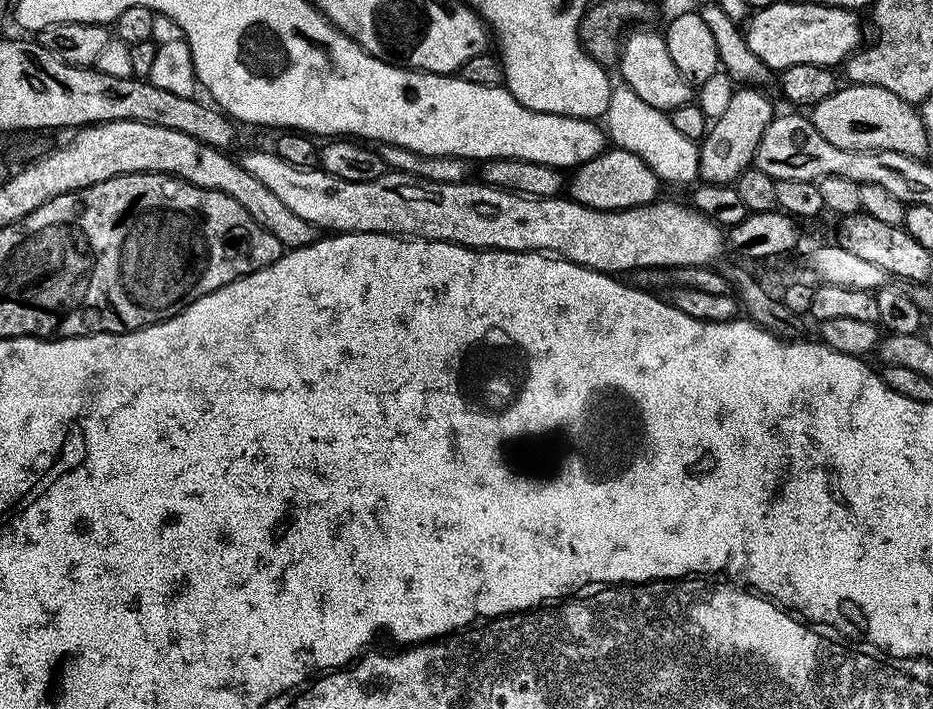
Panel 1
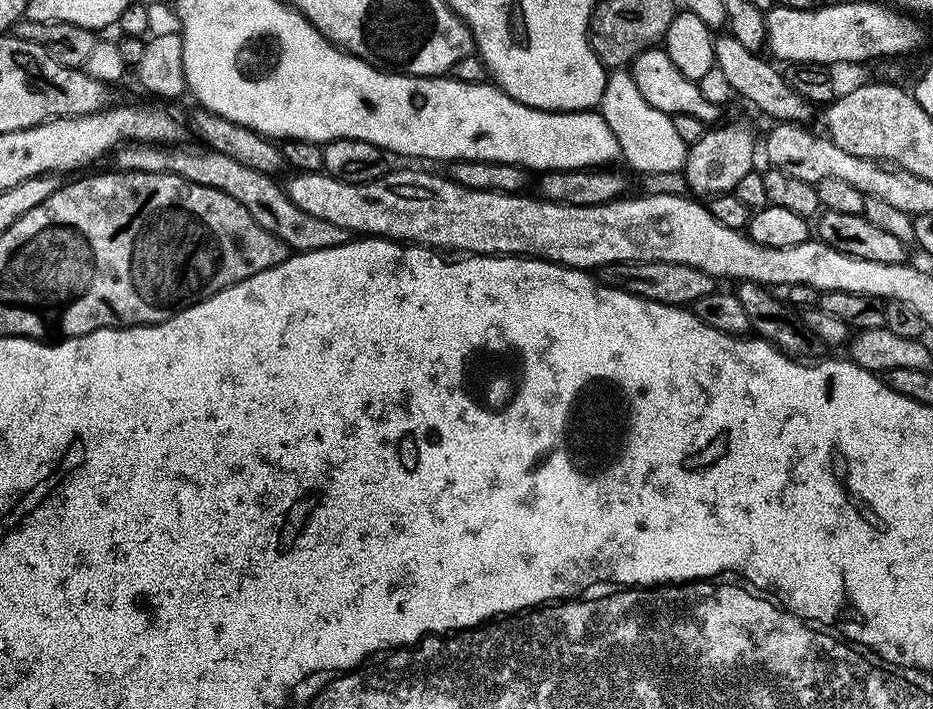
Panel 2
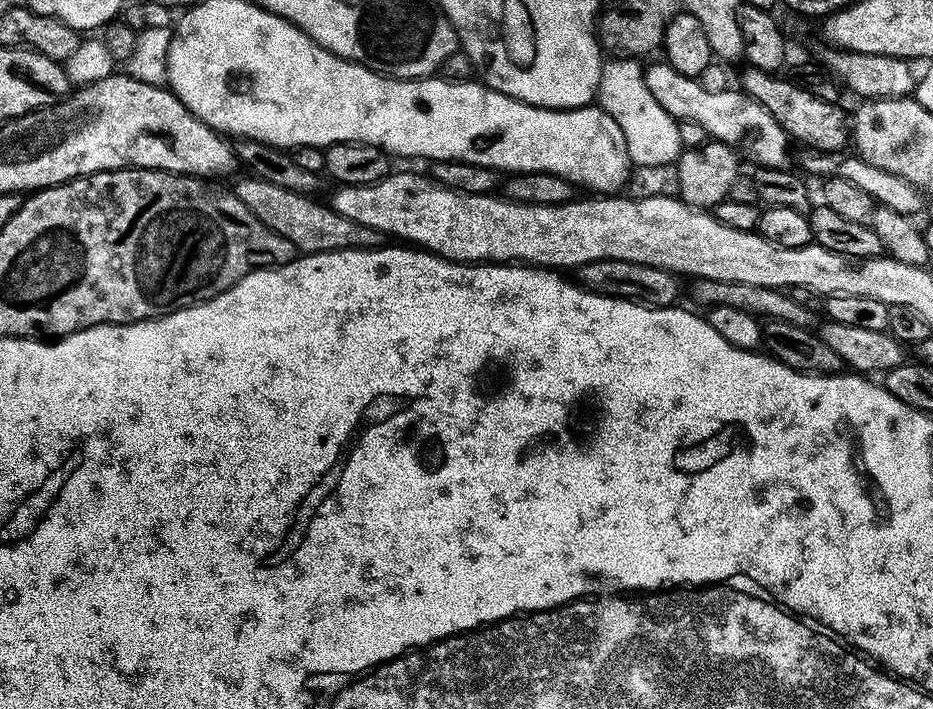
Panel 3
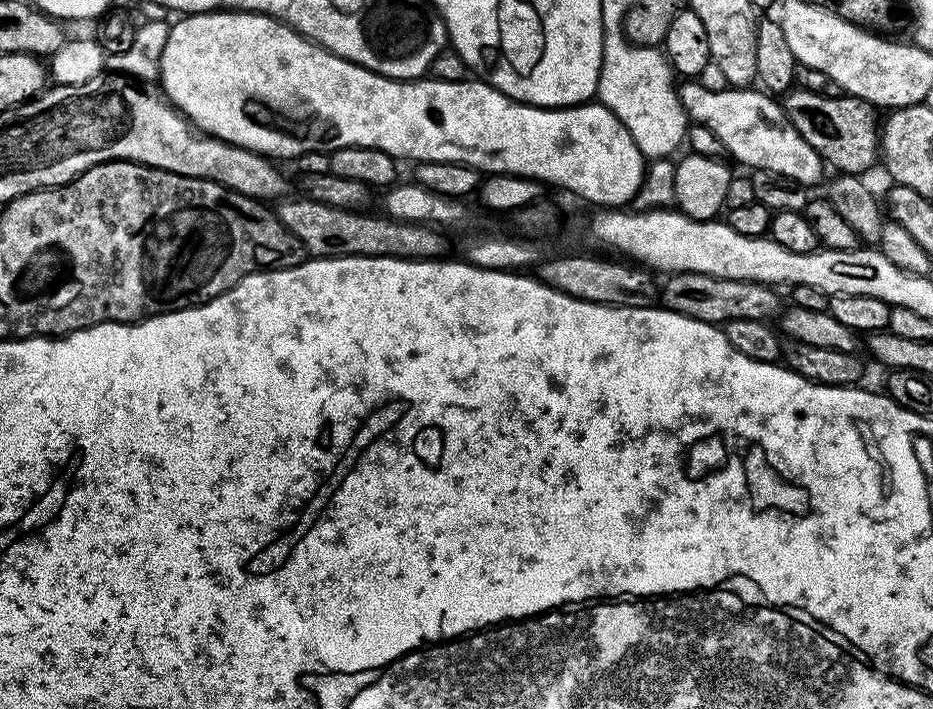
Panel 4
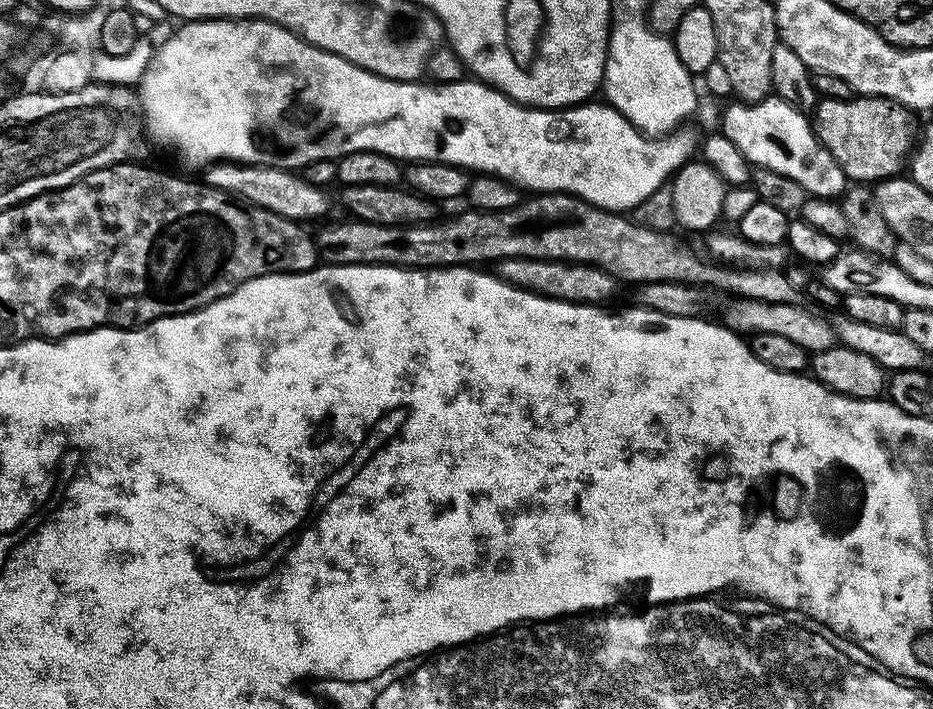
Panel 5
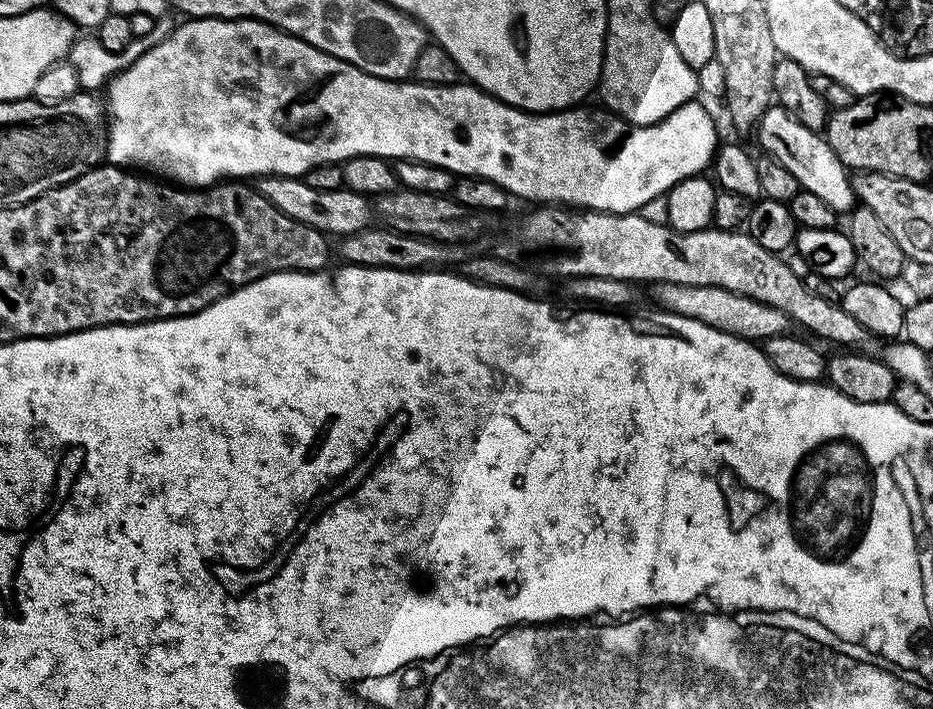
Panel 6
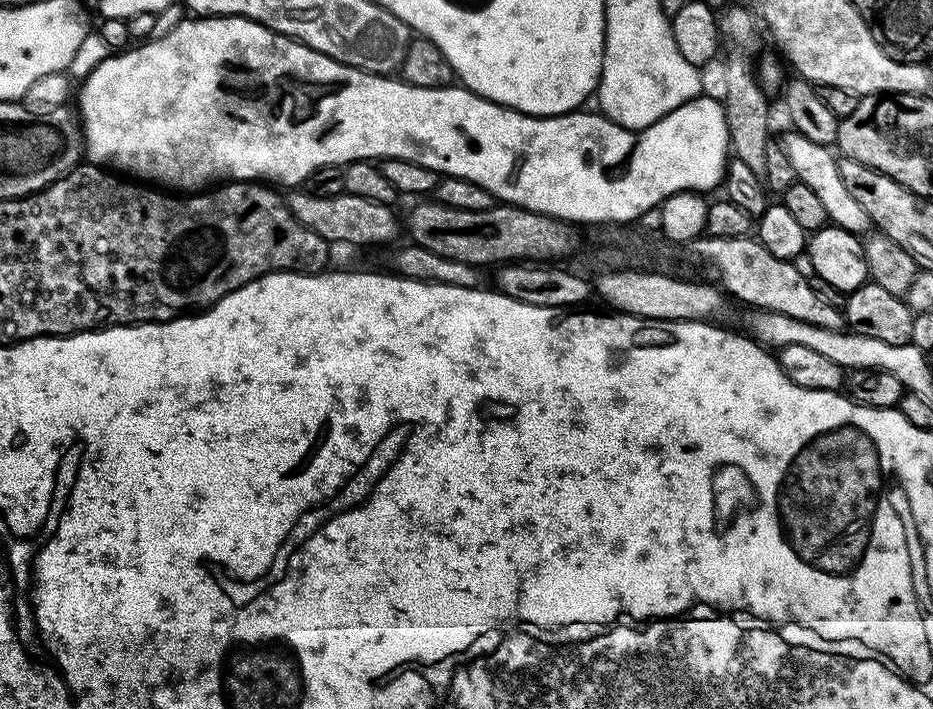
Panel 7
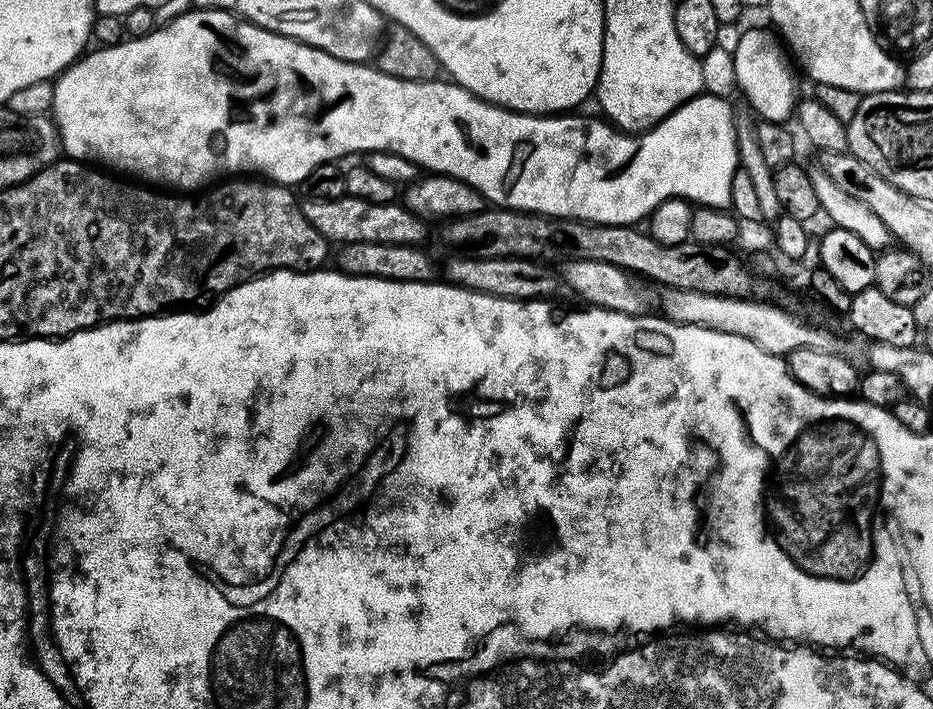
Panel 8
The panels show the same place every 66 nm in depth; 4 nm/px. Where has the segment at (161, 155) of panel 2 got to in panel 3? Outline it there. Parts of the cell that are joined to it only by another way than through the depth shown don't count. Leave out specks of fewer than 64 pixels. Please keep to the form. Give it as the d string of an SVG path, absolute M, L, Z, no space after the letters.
M247 174L230 191L246 206L248 210L267 228L272 228L282 238L286 238L296 248L297 253L341 252L351 248L378 248L382 244L382 234L362 222L354 222L338 214L327 203L319 204L312 196L303 196L294 190L274 186L261 176Z

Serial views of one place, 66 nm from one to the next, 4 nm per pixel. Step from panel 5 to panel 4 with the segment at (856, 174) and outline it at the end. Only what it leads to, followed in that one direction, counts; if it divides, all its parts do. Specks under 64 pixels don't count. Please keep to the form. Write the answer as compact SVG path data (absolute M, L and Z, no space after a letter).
M792 90L783 97L782 107L784 109L784 114L787 116L788 121L792 123L793 126L798 130L798 134L802 134L802 138L806 138L806 142L810 142L810 146L814 146L814 150L819 156L824 157L825 161L829 165L832 164L837 169L835 170L840 174L864 174L864 171L871 166L872 163L877 163L878 157L880 156L880 133L881 129L878 127L878 120L876 124L876 114L878 114L877 109L871 104L864 100L860 100L856 96L851 96L847 94L841 94L839 96L822 96L819 92L810 92L807 90Z

